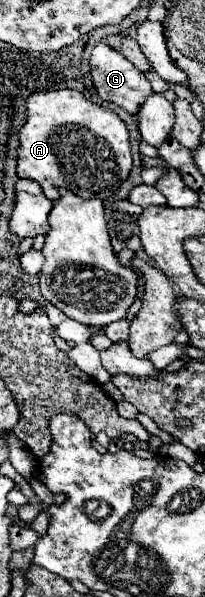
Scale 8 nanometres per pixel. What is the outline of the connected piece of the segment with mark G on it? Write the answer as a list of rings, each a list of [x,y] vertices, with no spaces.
[[[97,43],[91,49],[91,57],[89,57],[89,65],[91,65],[91,79],[93,79],[93,87],[97,91],[97,97],[101,101],[111,101],[119,107],[123,107],[127,113],[135,115],[141,107],[141,103],[145,101],[147,95],[153,93],[149,81],[145,79],[143,71],[139,71],[131,61],[127,61],[121,53],[117,53],[115,49],[111,49],[105,43]]]

